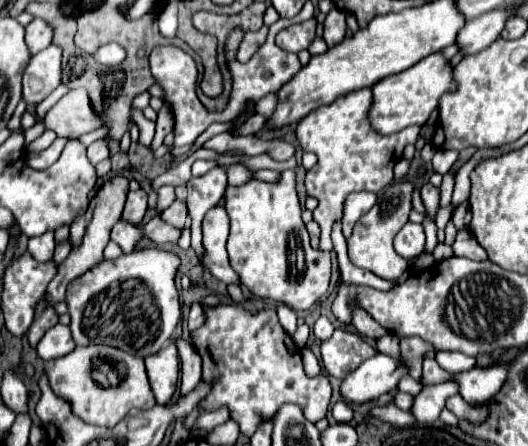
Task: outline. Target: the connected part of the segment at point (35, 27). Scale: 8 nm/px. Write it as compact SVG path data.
M36 17L28 27L26 27L26 41L30 47L30 53L36 55L42 49L46 49L52 43L54 37L54 29L40 17Z

